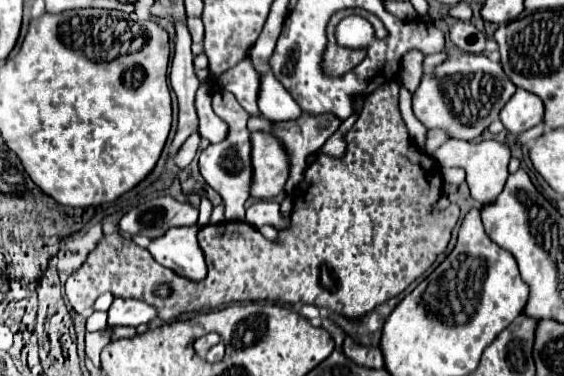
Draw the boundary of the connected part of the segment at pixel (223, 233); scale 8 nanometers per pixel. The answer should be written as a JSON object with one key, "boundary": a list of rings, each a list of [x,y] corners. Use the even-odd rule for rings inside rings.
{"boundary":[[[383,85],[379,91],[373,91],[373,95],[367,95],[367,101],[365,101],[365,107],[361,109],[361,115],[359,119],[355,121],[355,125],[347,131],[345,135],[345,143],[347,143],[347,149],[345,149],[345,155],[335,159],[335,157],[321,157],[321,153],[315,157],[315,161],[305,169],[305,175],[303,175],[303,181],[295,187],[293,191],[293,211],[291,211],[291,225],[285,229],[285,231],[279,231],[279,239],[277,241],[269,241],[265,239],[255,227],[251,227],[249,223],[245,221],[221,221],[217,225],[205,225],[201,231],[199,231],[199,245],[205,253],[205,259],[207,259],[207,267],[209,267],[209,273],[203,281],[189,281],[181,275],[177,275],[175,271],[159,265],[151,253],[147,249],[141,249],[139,245],[135,245],[131,239],[125,239],[121,233],[111,233],[111,235],[103,235],[97,243],[97,247],[89,253],[89,257],[85,259],[85,263],[67,279],[65,283],[65,293],[67,293],[67,299],[71,303],[71,307],[81,313],[81,315],[91,315],[91,305],[95,303],[95,299],[109,291],[113,293],[113,297],[121,297],[121,299],[139,299],[139,301],[145,301],[147,305],[153,305],[157,309],[157,317],[163,319],[163,321],[173,321],[177,315],[185,313],[185,311],[201,311],[201,309],[215,309],[223,303],[231,303],[231,301],[283,301],[283,303],[311,303],[311,305],[317,305],[317,307],[327,307],[335,313],[341,313],[349,319],[353,317],[361,317],[369,311],[373,311],[379,303],[387,301],[389,297],[395,297],[399,295],[401,291],[405,291],[419,275],[423,275],[431,265],[433,261],[437,259],[437,255],[441,251],[445,251],[447,243],[449,243],[449,237],[451,237],[451,229],[455,227],[457,219],[459,219],[459,207],[457,205],[449,205],[447,209],[441,209],[437,211],[435,205],[443,193],[443,177],[439,173],[439,163],[435,159],[431,159],[427,153],[423,153],[419,147],[415,147],[415,143],[411,141],[409,137],[409,131],[401,119],[401,113],[399,113],[399,87],[397,85]],[[157,283],[169,283],[171,289],[173,289],[173,295],[171,299],[159,299],[153,295],[153,287]]]}

